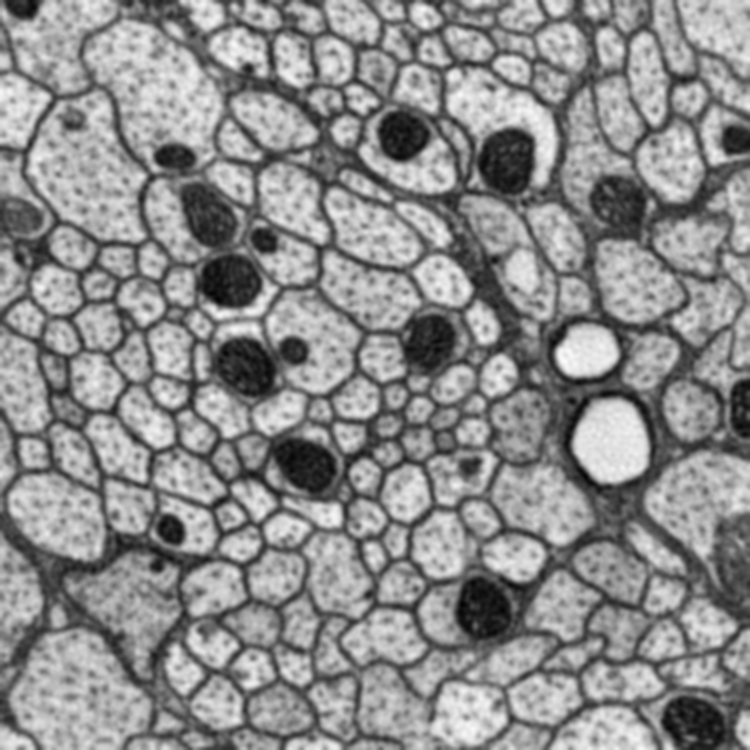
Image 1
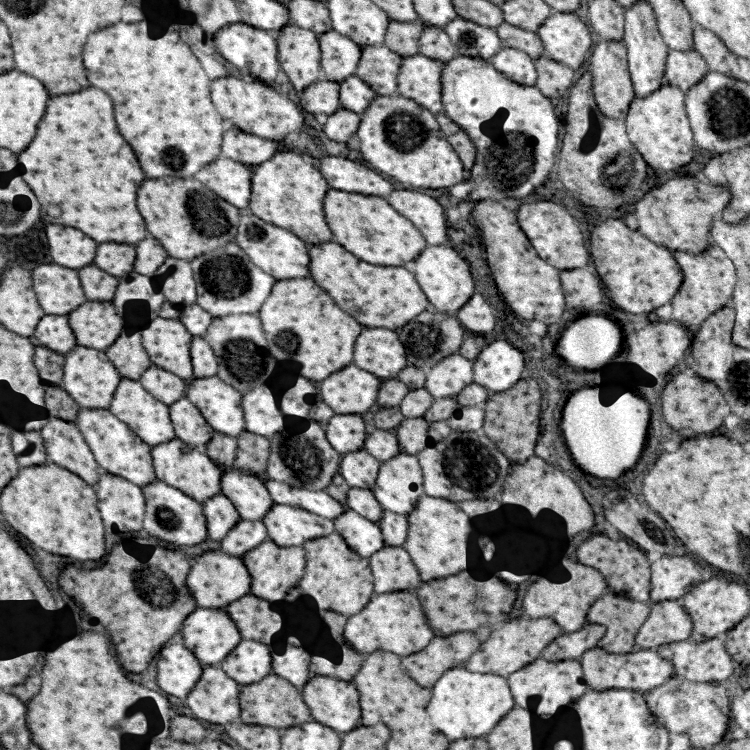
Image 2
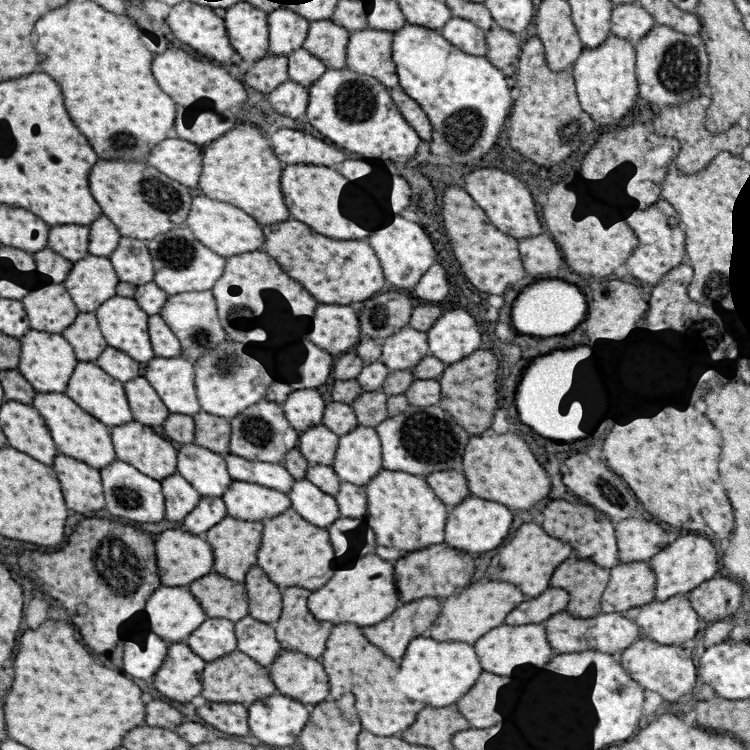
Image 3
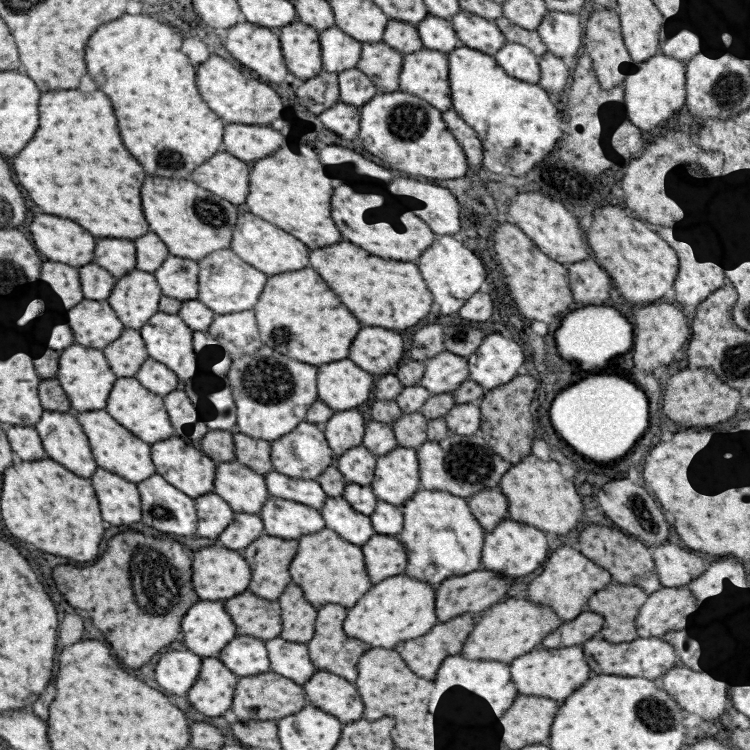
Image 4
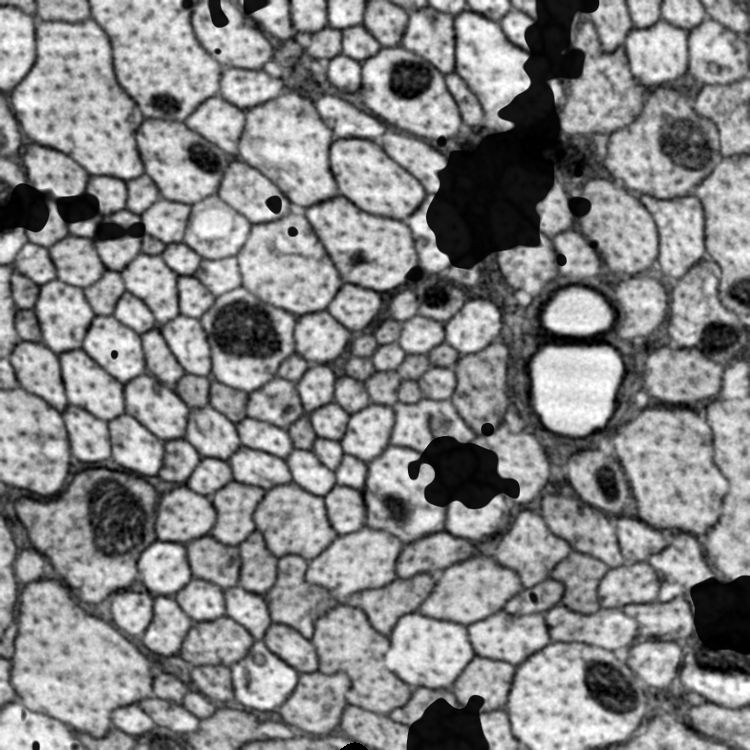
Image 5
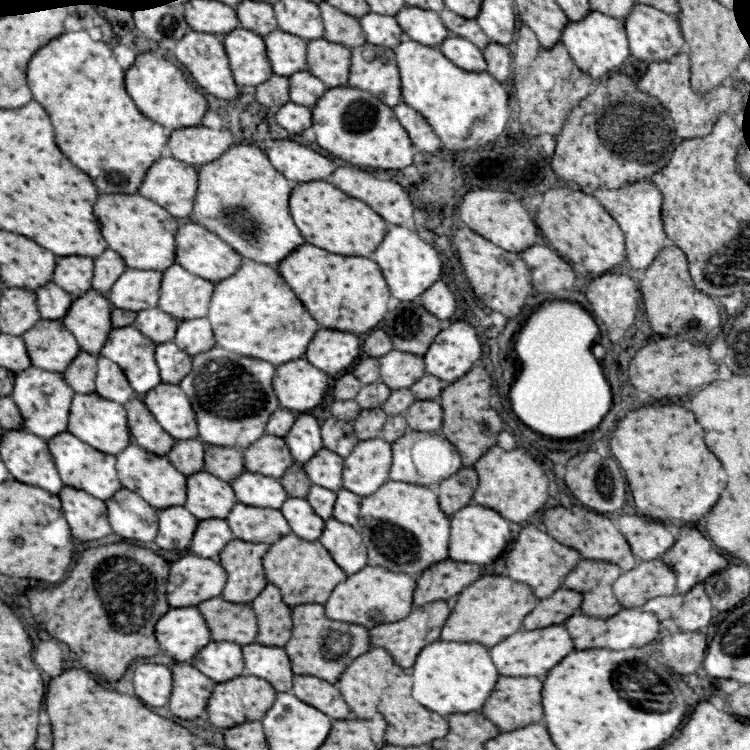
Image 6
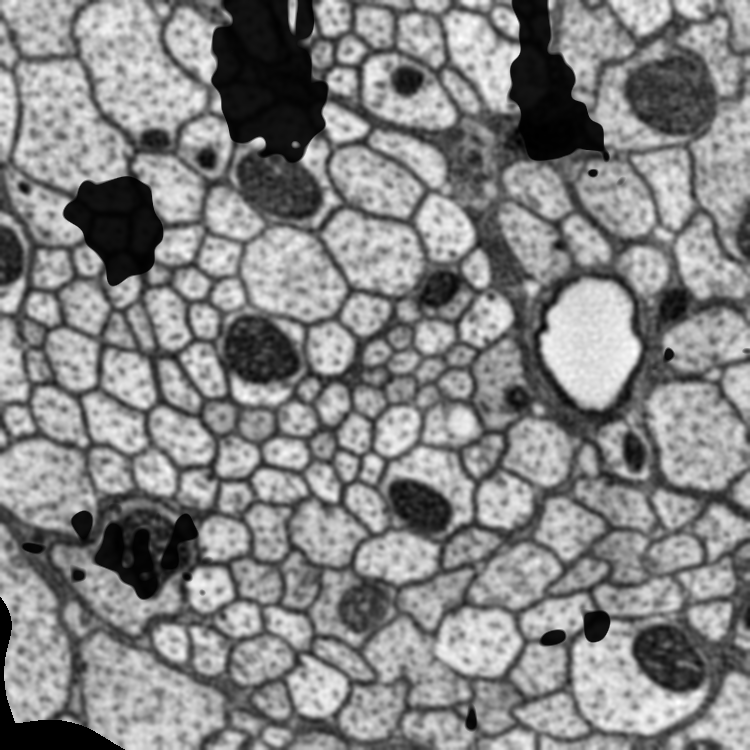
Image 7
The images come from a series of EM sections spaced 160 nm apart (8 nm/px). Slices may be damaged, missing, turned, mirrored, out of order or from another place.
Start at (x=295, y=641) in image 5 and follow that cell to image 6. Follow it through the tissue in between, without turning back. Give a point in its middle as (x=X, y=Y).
(x=321, y=696)

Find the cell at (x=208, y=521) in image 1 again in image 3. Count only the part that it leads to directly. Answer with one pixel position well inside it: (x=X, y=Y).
(x=129, y=494)

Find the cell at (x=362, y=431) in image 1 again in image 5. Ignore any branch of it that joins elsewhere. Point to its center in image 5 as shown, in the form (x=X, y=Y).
(x=316, y=388)

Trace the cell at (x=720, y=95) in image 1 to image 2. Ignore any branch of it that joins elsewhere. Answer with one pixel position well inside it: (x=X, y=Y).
(x=717, y=58)

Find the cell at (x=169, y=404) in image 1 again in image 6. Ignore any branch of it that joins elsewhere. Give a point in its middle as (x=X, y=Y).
(x=110, y=384)

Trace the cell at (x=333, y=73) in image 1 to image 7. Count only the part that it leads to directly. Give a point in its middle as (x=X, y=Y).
(x=333, y=15)

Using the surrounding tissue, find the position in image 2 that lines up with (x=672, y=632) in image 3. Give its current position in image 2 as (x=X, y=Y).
(x=706, y=665)

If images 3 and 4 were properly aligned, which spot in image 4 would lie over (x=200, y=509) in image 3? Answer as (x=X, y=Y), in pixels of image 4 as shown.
(x=238, y=529)

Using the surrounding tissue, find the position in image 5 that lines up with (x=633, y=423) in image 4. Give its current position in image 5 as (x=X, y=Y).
(x=608, y=401)

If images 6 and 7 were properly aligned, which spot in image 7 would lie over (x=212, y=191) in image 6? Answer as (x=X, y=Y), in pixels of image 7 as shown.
(x=251, y=154)

